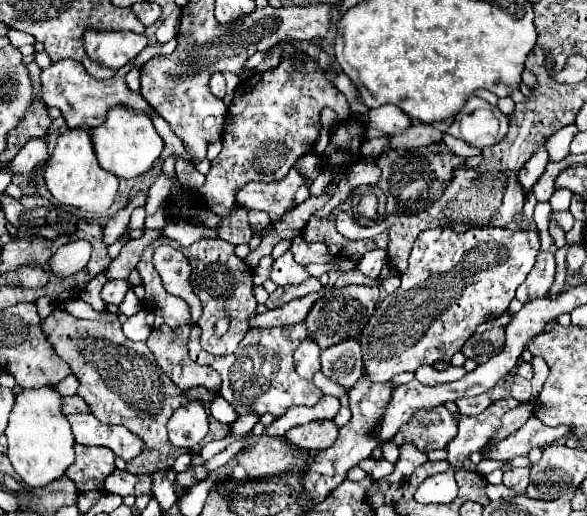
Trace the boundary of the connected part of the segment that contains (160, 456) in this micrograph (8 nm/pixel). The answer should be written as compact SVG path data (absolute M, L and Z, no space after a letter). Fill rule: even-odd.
M54 309L42 321L42 331L58 357L70 365L72 375L78 377L78 395L88 401L92 415L106 425L122 425L144 441L142 453L134 461L126 463L126 469L130 473L150 475L156 469L170 469L174 459L188 452L187 449L174 449L174 445L168 441L166 423L178 407L192 400L203 402L209 419L210 431L201 442L203 446L212 439L224 439L228 435L230 425L214 421L210 413L212 395L206 389L192 389L184 393L174 387L170 377L162 373L156 357L150 353L146 343L130 341L122 333L122 325L118 319L110 323L86 321L72 317L64 309Z

